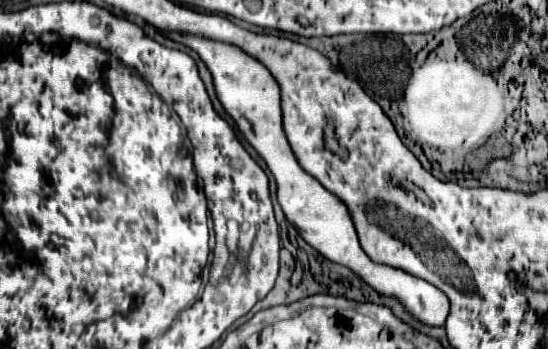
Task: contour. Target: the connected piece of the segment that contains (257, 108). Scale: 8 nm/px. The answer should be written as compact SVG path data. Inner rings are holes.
M155 28L161 36L177 42L177 44L183 44L187 48L191 48L193 52L199 54L199 58L205 62L205 66L209 68L211 76L213 76L213 84L215 84L215 94L219 98L219 102L223 104L225 112L235 120L235 124L239 126L241 134L245 136L245 140L255 148L255 152L265 160L267 168L271 170L271 174L275 176L275 182L277 182L277 202L285 214L285 218L297 228L299 236L309 244L313 246L319 254L323 254L327 260L335 262L335 264L341 264L341 266L347 266L351 272L355 272L361 280L365 280L365 284L369 284L375 292L379 292L381 296L389 296L389 298L395 298L403 304L403 308L413 316L417 318L421 324L427 324L427 326L443 326L445 324L445 318L449 314L449 300L447 296L435 288L433 284L417 278L417 276L411 276L399 268L393 268L393 266L387 266L387 264L379 264L379 262L373 262L361 248L359 240L357 240L357 232L355 232L355 226L353 226L353 220L351 220L351 214L347 210L347 206L335 196L331 194L329 190L323 188L323 184L313 178L309 172L305 172L297 158L293 156L293 150L287 142L287 136L285 136L285 130L283 130L283 116L281 116L281 92L277 88L277 80L273 80L273 74L267 72L267 68L259 62L259 60L253 60L253 56L249 56L247 52L243 52L241 48L235 48L233 44L225 44L225 42L219 42L219 40L207 40L205 36L199 36L199 34L189 34L189 32L173 32L173 30L159 30Z

